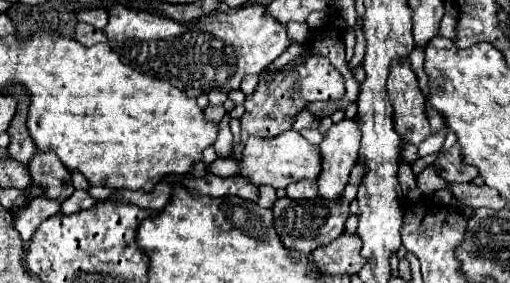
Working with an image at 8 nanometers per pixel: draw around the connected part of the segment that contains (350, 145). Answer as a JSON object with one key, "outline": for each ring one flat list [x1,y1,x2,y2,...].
{"outline":[[345,118,339,124,333,124,329,132,323,136,323,142,319,146,323,154,323,172,319,176,319,196,327,200,339,200,339,194,343,192,349,180,349,172,359,156,359,128,355,128,355,120]]}

